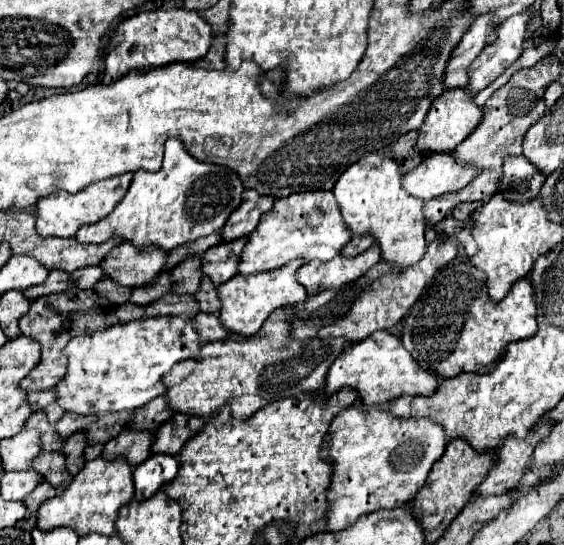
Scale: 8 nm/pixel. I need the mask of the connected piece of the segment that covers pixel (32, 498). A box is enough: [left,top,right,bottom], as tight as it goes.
[24,482,56,526]

